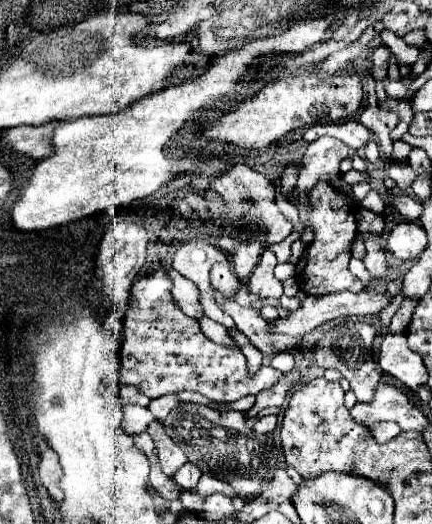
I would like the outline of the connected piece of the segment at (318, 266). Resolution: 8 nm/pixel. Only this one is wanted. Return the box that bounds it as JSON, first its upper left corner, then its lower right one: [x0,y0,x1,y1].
[295,180,365,296]

